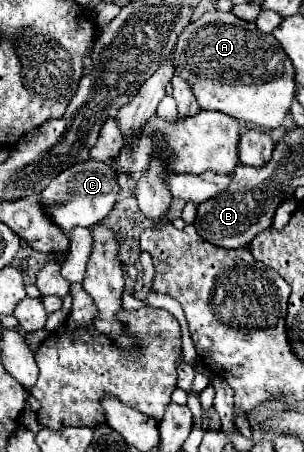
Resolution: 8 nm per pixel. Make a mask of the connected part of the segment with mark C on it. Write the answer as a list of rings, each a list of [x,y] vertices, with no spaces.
[[[87,160],[87,162],[79,162],[71,168],[67,168],[67,172],[61,172],[59,176],[55,176],[55,180],[51,180],[51,184],[41,192],[41,200],[43,200],[47,214],[53,218],[53,222],[63,232],[69,232],[75,226],[89,228],[89,226],[101,222],[113,210],[117,192],[119,192],[119,184],[117,184],[115,168],[105,162]]]

